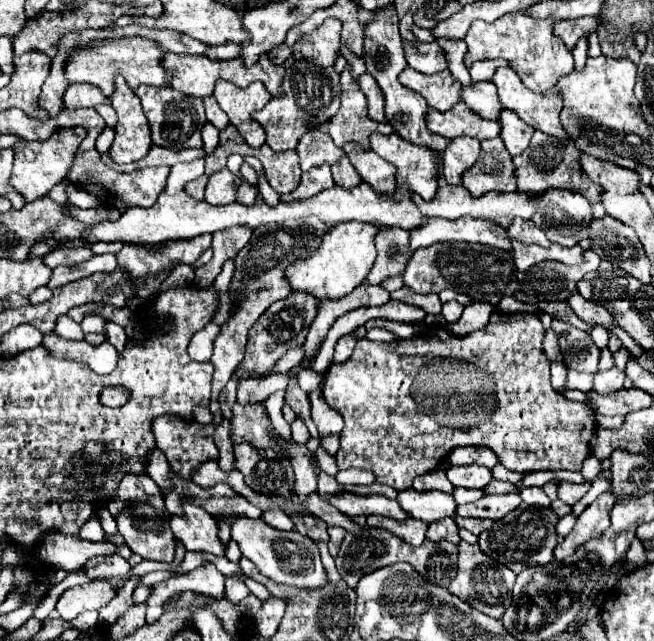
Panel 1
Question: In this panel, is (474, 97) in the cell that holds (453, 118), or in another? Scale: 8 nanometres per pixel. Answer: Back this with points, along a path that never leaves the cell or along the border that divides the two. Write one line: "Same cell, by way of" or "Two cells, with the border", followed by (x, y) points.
Two cells, with the border (460, 101), (463, 101), (473, 112), (475, 112), (475, 114), (479, 114), (479, 116), (482, 116), (487, 120), (498, 121)

